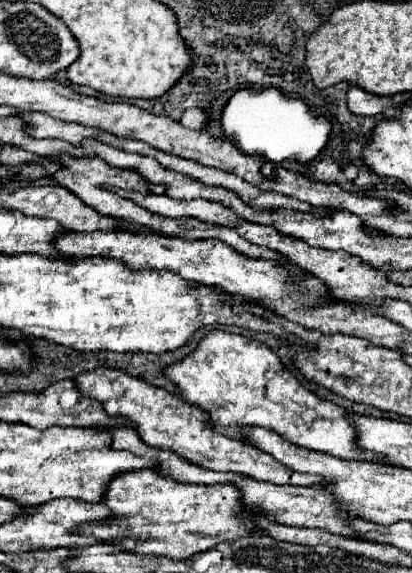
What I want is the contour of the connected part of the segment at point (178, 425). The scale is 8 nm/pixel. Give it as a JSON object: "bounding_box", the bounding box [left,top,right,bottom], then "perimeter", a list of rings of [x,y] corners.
{"bounding_box":[76,368,322,486],"perimeter":[[[96,368],[92,372],[80,374],[76,378],[78,388],[82,394],[96,398],[102,402],[104,410],[108,414],[124,414],[130,418],[138,428],[140,438],[160,450],[172,450],[186,458],[188,462],[202,466],[206,470],[216,472],[234,472],[242,476],[250,476],[254,480],[264,480],[272,484],[296,484],[296,486],[322,486],[322,478],[314,478],[314,474],[298,474],[294,470],[286,470],[280,462],[274,462],[270,454],[250,446],[250,442],[242,440],[228,440],[222,434],[216,434],[210,422],[206,422],[206,414],[198,410],[198,406],[190,406],[190,402],[178,398],[172,392],[166,392],[162,388],[150,386],[142,382],[140,378],[128,376],[120,370],[108,370],[108,368]]]}

